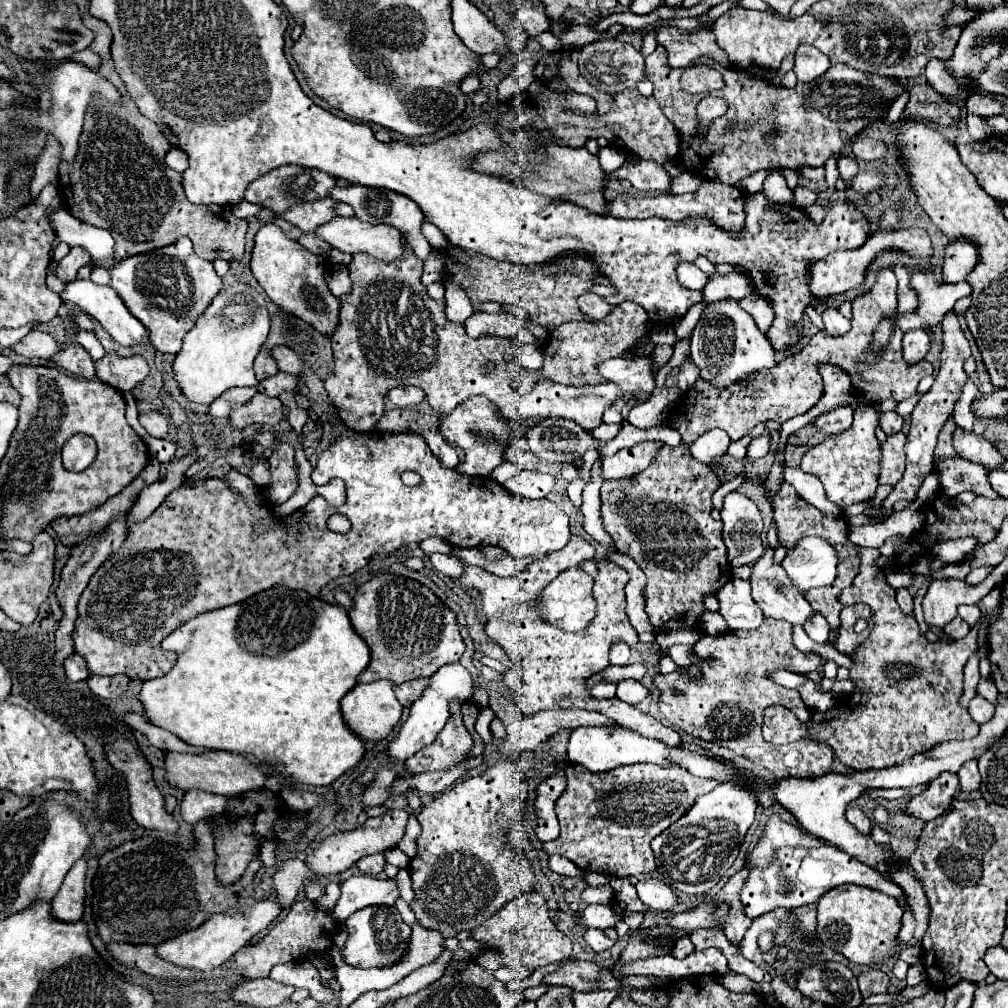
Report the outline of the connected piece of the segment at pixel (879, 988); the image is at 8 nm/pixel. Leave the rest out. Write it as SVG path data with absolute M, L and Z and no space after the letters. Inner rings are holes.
M870 971L870 973L862 973L858 977L858 983L860 983L860 991L864 997L868 995L876 995L876 993L886 993L886 987L888 987L888 975L884 971Z

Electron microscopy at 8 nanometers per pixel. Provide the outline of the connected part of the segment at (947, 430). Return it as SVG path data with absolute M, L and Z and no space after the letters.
M950 417L948 423L940 431L940 441L938 441L938 447L936 447L936 455L954 455L954 449L952 449L952 433L954 433L954 429L956 429L956 423Z

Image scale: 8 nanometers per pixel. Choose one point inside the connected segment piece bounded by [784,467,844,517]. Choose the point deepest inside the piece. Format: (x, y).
(809, 488)

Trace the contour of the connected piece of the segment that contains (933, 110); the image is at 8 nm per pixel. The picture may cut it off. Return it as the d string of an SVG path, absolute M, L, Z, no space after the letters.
M914 85L910 89L910 101L902 113L902 119L926 119L936 125L952 127L960 121L960 107L942 99L932 87Z

